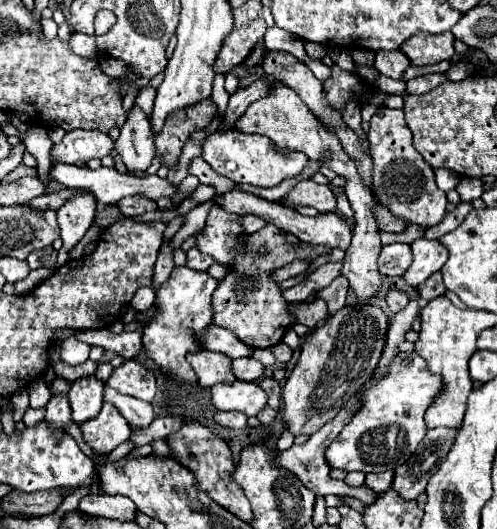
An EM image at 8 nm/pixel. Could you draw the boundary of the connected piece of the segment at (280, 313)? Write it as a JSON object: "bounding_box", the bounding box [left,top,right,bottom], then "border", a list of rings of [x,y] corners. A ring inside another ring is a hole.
{"bounding_box":[213,224,331,348],"border":[[[267,224],[261,230],[247,234],[247,246],[251,246],[251,250],[259,250],[259,246],[267,246],[269,254],[259,262],[251,262],[247,254],[243,254],[243,258],[235,258],[231,270],[225,274],[225,278],[219,280],[213,292],[213,314],[215,314],[213,322],[215,326],[235,332],[237,338],[247,346],[271,348],[279,344],[283,334],[295,324],[295,316],[287,310],[289,302],[283,298],[283,288],[271,280],[271,272],[295,260],[313,262],[319,256],[329,256],[331,250],[327,250],[327,246],[309,246],[305,242],[293,246],[291,242],[285,240],[283,232],[273,224]]]}

